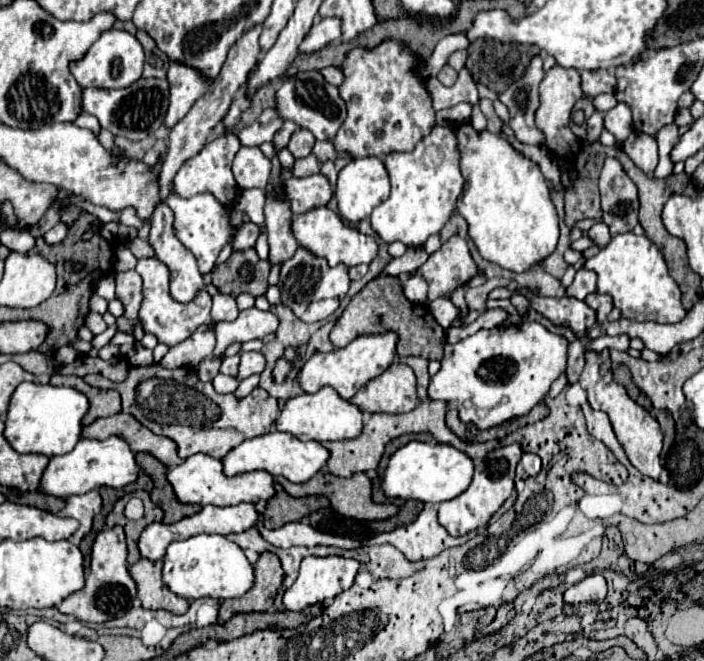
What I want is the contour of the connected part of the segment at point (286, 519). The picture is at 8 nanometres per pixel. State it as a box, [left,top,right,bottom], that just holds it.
[263,483,329,529]

